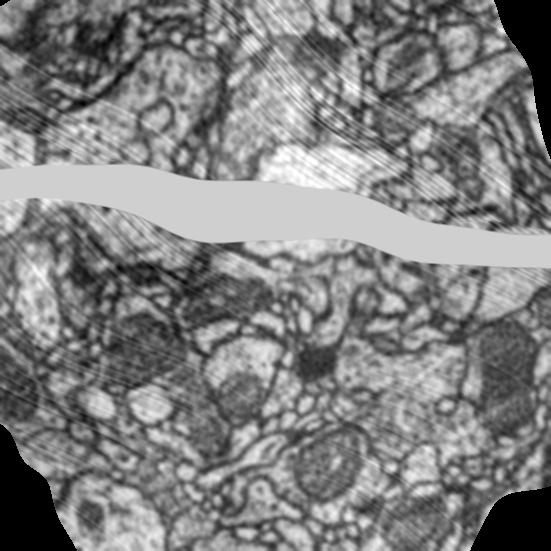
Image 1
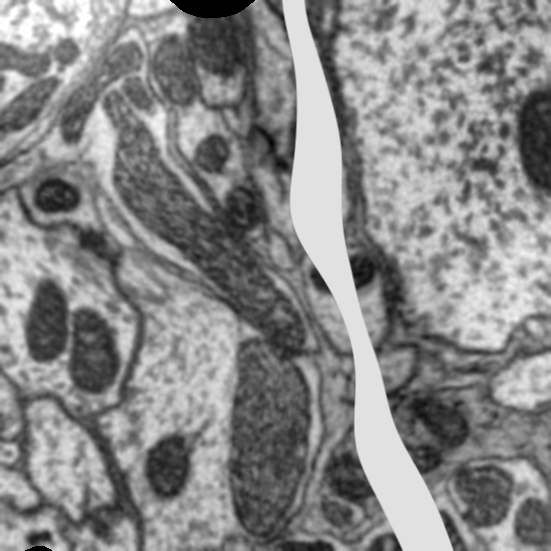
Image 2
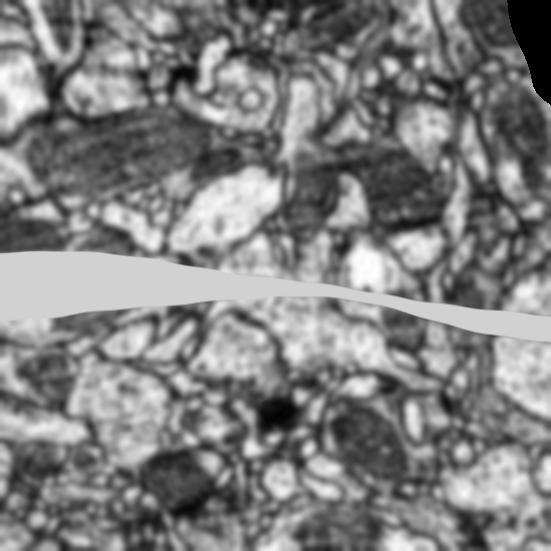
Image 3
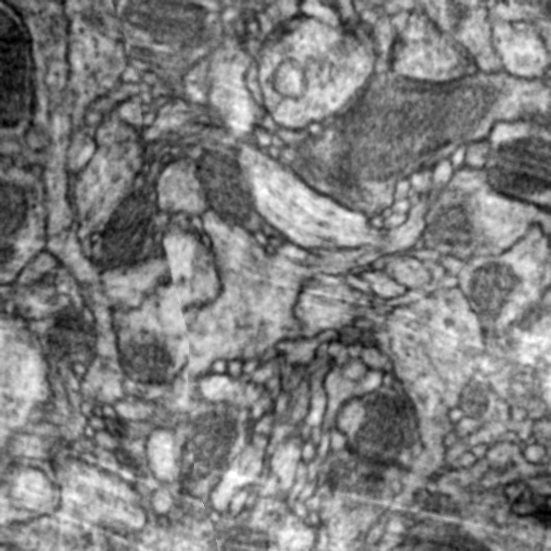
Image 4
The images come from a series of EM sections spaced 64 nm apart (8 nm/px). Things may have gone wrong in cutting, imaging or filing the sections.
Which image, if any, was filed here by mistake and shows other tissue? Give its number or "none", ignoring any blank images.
2

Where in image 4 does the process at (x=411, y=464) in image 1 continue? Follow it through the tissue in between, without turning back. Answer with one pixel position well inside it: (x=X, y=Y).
(x=285, y=460)

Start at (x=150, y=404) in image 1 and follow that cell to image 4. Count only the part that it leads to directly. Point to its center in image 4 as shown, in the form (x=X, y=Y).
(x=129, y=284)

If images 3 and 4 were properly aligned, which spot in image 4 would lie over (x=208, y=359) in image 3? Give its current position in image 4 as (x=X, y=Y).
(x=352, y=303)

